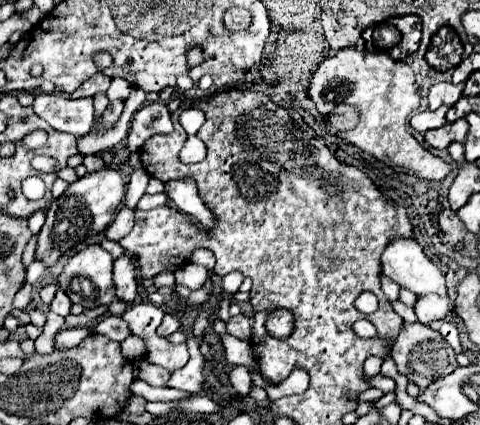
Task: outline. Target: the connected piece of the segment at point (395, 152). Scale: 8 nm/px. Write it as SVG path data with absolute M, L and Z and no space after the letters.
M356 47L340 49L334 57L324 59L308 87L308 97L316 105L318 113L326 117L332 107L340 103L348 103L360 111L360 125L352 131L338 133L344 141L360 147L366 153L378 157L378 153L386 155L394 165L408 169L408 173L428 179L442 181L450 173L450 165L440 157L432 155L424 149L408 131L406 119L420 105L420 95L414 81L414 71L404 61L394 61L384 51L358 51Z

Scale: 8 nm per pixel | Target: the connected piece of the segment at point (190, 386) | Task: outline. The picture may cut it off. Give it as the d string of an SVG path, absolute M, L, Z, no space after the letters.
M190 337L186 343L188 343L188 351L190 351L190 361L180 371L174 371L166 385L172 389L188 391L188 393L198 393L202 389L202 383L204 383L204 377L202 377L204 357L200 353L198 339Z

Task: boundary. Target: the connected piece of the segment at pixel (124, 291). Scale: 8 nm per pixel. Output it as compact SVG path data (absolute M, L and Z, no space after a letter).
M130 255L114 261L114 291L124 303L132 303L136 297L136 269Z

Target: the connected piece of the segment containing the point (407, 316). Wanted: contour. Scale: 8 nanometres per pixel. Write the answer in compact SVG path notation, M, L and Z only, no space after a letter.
M394 301L392 307L394 307L394 311L396 311L406 323L414 323L414 321L416 321L416 313L414 313L414 309L408 307L408 305L404 305L402 301Z

